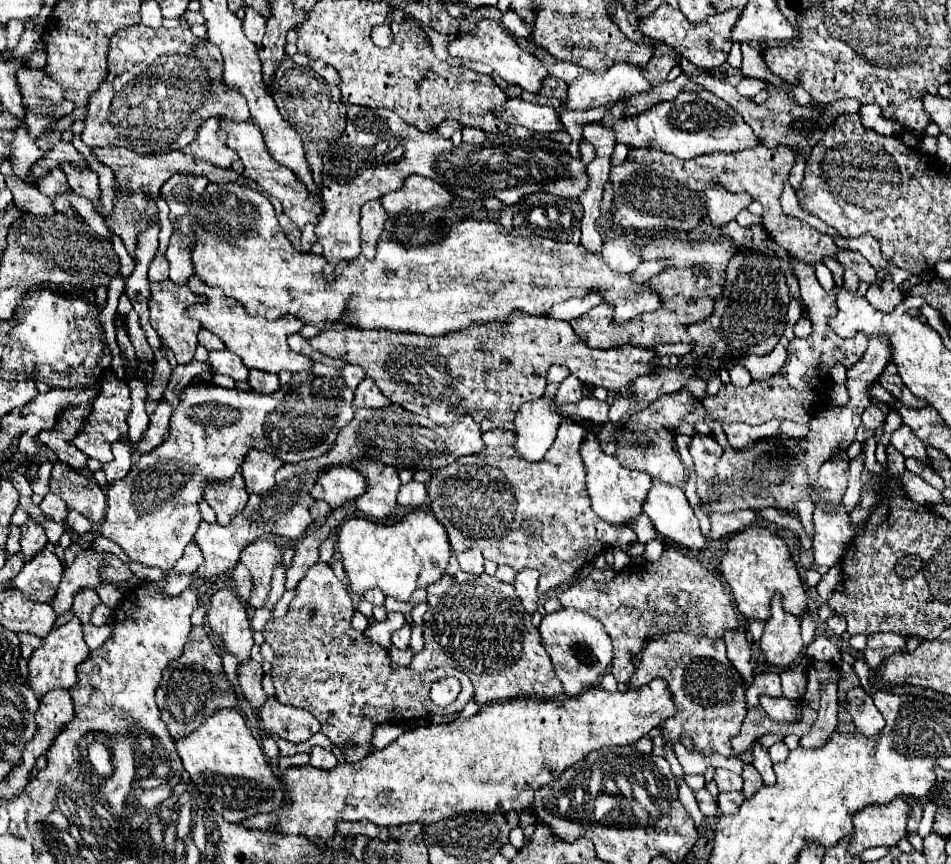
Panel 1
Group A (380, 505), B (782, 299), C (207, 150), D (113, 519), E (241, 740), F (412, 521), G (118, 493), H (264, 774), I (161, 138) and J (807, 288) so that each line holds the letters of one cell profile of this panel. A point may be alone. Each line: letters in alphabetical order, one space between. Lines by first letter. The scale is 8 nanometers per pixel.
A
B
C
D G
E H
F
I
J

